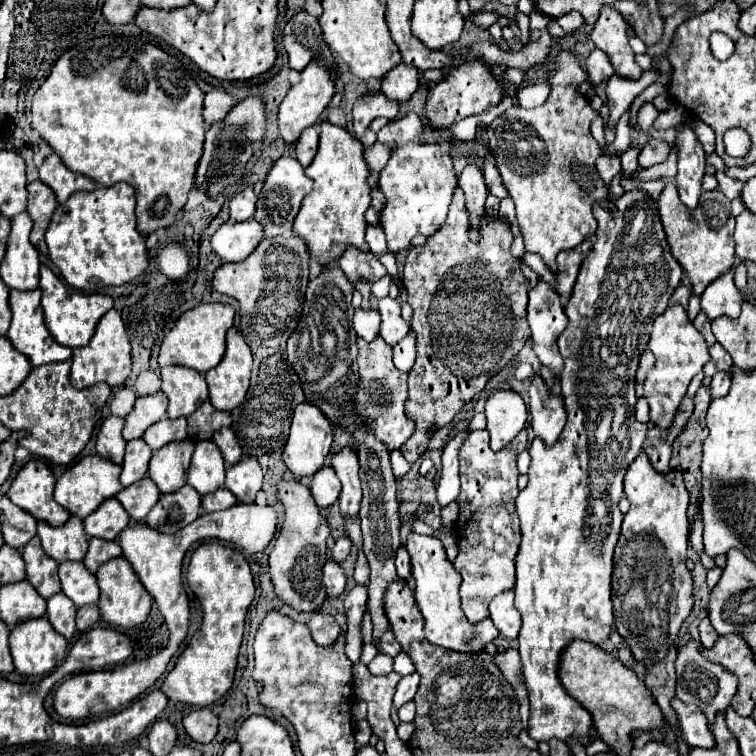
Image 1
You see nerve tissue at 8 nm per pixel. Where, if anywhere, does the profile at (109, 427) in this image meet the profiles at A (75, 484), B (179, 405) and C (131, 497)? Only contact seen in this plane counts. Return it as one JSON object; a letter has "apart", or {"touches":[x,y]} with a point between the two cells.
{"A":{"touches":[109,459]},"B":"apart","C":"apart"}

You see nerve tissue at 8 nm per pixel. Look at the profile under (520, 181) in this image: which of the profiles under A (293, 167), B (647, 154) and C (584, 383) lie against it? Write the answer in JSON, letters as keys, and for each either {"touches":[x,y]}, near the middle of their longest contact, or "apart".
{"A":"apart","B":"apart","C":{"touches":[603,208]}}

